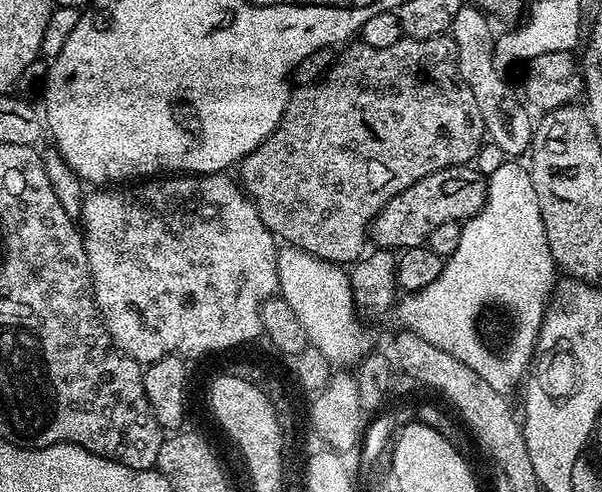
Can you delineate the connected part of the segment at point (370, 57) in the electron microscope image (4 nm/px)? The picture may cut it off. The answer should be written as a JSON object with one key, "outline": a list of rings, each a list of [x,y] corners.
{"outline":[[[447,34],[439,35],[433,39],[409,39],[407,37],[401,37],[397,43],[390,45],[390,49],[374,49],[365,43],[352,41],[349,42],[343,50],[344,49],[344,52],[341,53],[340,51],[339,54],[335,56],[334,64],[329,68],[327,74],[320,80],[320,82],[297,86],[295,88],[297,91],[295,92],[293,90],[291,94],[289,94],[288,104],[282,113],[280,124],[274,129],[274,133],[270,137],[266,137],[266,141],[262,141],[262,145],[258,145],[258,149],[251,151],[250,154],[244,159],[241,159],[238,164],[238,172],[240,171],[240,175],[238,174],[239,182],[242,184],[243,190],[246,192],[248,198],[252,200],[252,204],[258,209],[258,213],[262,217],[266,229],[270,229],[270,233],[275,235],[281,244],[297,247],[306,253],[310,253],[314,257],[318,257],[322,261],[335,263],[337,265],[351,265],[355,263],[361,255],[365,254],[366,246],[364,247],[364,242],[366,244],[369,242],[372,218],[375,217],[390,200],[394,197],[398,197],[398,193],[402,193],[402,189],[410,189],[410,185],[414,185],[414,181],[422,181],[422,177],[430,177],[434,173],[438,173],[447,167],[463,167],[471,164],[473,162],[472,158],[479,153],[480,146],[485,146],[486,143],[484,126],[482,125],[482,113],[478,113],[478,104],[474,101],[474,93],[470,93],[470,85],[466,85],[466,81],[462,81],[462,77],[458,73],[458,65],[460,64],[460,61],[458,58],[458,48],[455,38],[449,37]]]}

